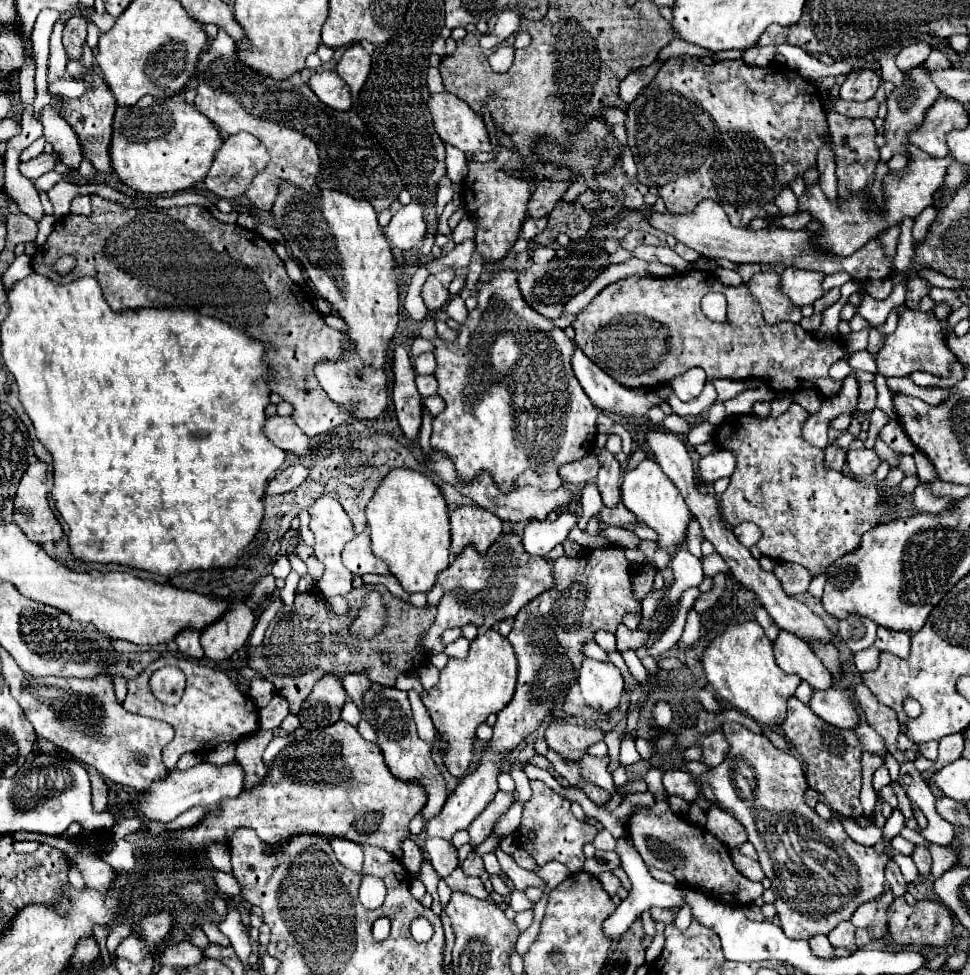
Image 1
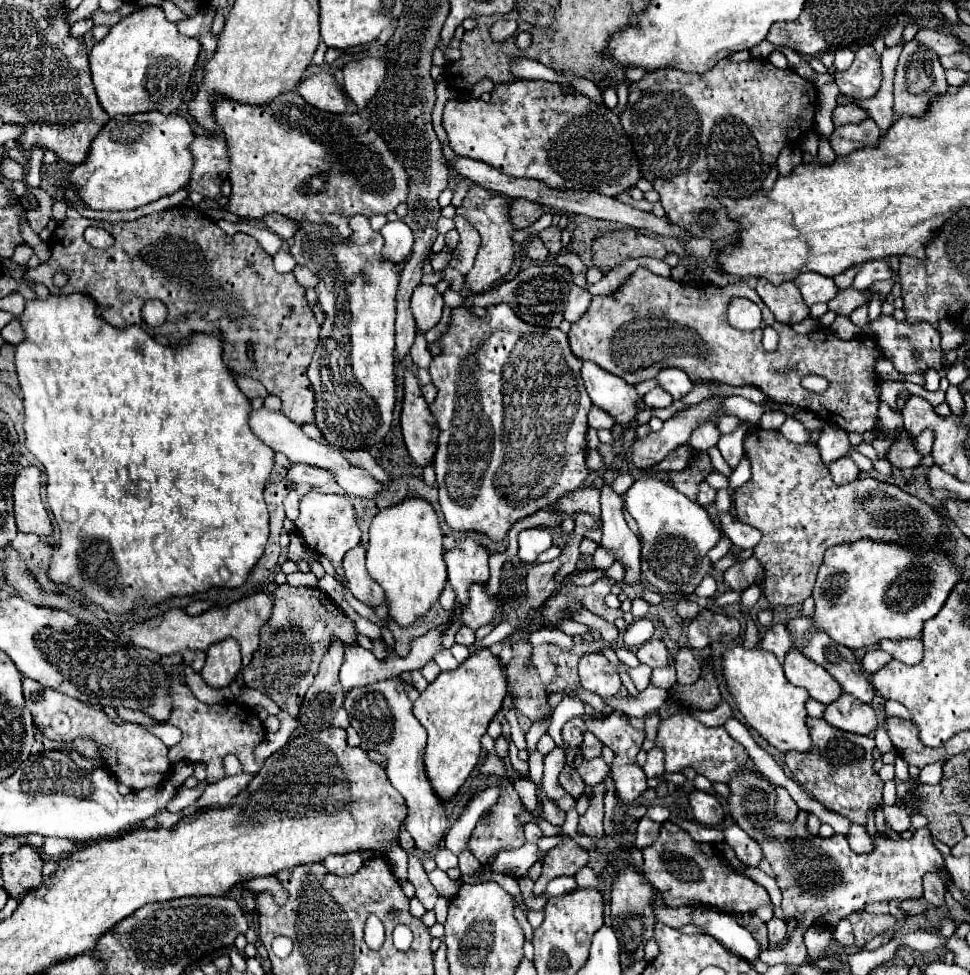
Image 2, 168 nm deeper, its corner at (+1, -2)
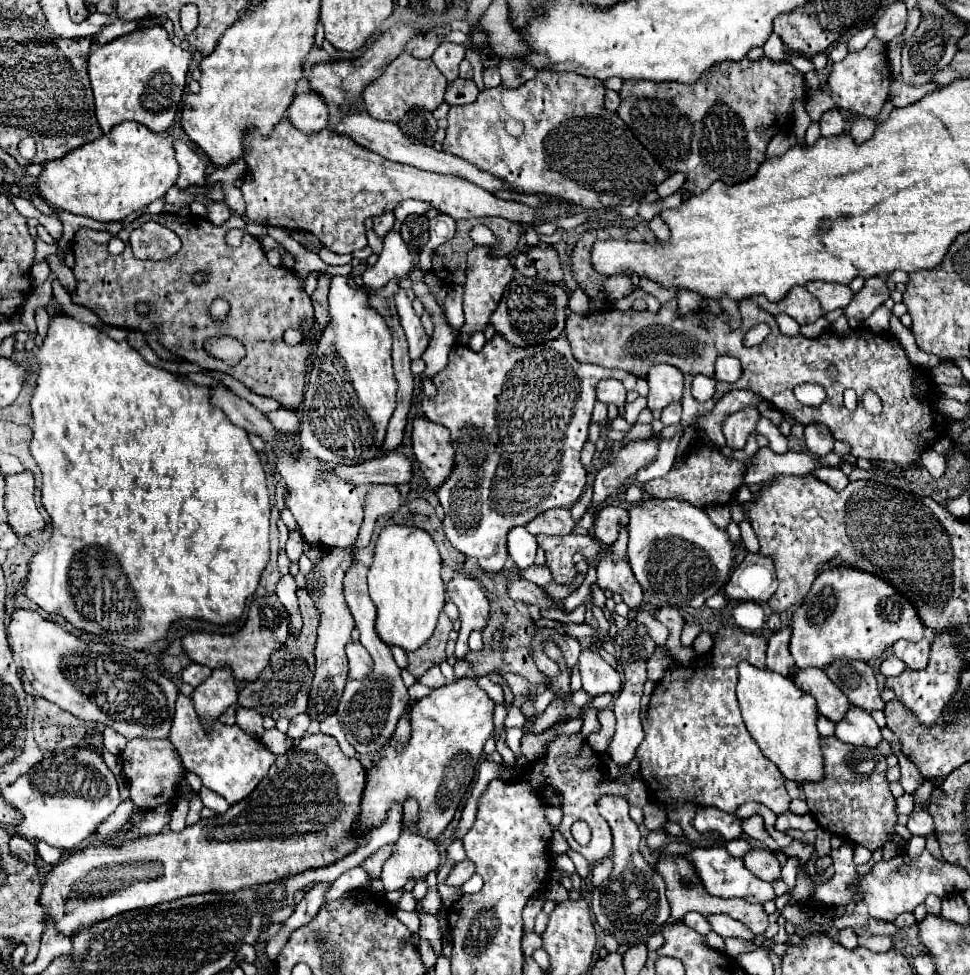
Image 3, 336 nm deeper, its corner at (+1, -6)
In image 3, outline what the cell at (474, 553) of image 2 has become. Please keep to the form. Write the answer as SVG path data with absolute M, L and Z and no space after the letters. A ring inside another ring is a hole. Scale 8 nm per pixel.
M455 572L447 590L449 590L449 598L459 608L459 620L461 620L461 630L455 642L454 655L463 658L469 652L467 646L469 634L473 630L483 630L489 622L489 602L479 582L467 578L461 572Z

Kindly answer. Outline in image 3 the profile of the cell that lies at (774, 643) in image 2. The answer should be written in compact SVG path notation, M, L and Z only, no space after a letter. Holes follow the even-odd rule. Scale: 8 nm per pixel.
M781 628L779 632L775 632L769 638L767 668L771 672L783 674L783 676L793 676L795 662L793 662L793 656L789 654L789 638L791 638L791 630L789 628Z

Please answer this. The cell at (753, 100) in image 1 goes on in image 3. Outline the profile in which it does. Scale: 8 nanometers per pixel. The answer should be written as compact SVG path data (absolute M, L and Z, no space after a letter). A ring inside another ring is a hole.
M767 56L759 58L759 60L749 60L749 58L743 58L739 62L733 62L733 60L725 60L725 62L719 62L717 66L711 66L705 74L701 74L701 78L693 84L679 84L679 82L641 82L641 80L625 80L623 82L623 88L619 92L621 96L621 106L617 110L617 114L621 116L621 120L631 128L631 132L639 138L639 142L661 162L661 166L669 172L683 172L687 174L687 182L683 186L683 190L689 192L689 196L693 194L701 194L705 192L715 180L723 180L725 184L737 184L737 182L745 182L749 180L757 168L761 166L761 162L765 160L765 148L769 144L769 140L787 130L789 128L789 120L791 120L791 112L793 112L793 100L805 100L805 78L799 70L795 70L791 64L787 62L775 62Z

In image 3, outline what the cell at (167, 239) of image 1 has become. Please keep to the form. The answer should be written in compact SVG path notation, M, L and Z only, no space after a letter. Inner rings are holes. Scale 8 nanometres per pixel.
M157 214L147 216L147 220L155 220L179 234L183 242L181 250L163 262L139 260L131 252L131 226L127 226L117 234L125 242L125 252L113 256L107 252L107 242L111 240L109 232L81 228L73 238L73 274L77 278L77 292L71 296L73 302L93 310L107 326L139 332L157 330L161 346L171 354L207 370L225 372L255 394L275 398L283 408L297 408L303 402L311 334L303 334L301 344L287 346L283 342L283 332L287 328L299 328L303 322L311 322L313 306L305 290L299 288L295 274L283 266L269 266L259 240L251 234L243 236L243 246L239 248L225 244L227 230L245 228L245 220L239 214L233 214L221 226L215 226L197 214L183 214L183 220L175 214ZM197 270L209 274L209 280L203 286L193 284L191 280ZM217 296L231 304L231 312L223 322L213 322L207 314L207 304ZM137 302L149 304L151 310L147 316L135 312ZM225 334L241 340L247 350L247 356L237 366L227 366L221 360L215 360L203 348L205 338Z

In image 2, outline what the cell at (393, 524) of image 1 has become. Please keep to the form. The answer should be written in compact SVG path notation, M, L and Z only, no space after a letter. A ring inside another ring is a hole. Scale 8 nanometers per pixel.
M405 498L403 502L381 510L369 526L369 544L367 544L367 570L385 590L385 600L389 604L389 616L399 626L409 626L417 616L425 614L431 604L443 592L447 580L447 568L443 560L443 532L439 526L439 518L425 498Z

